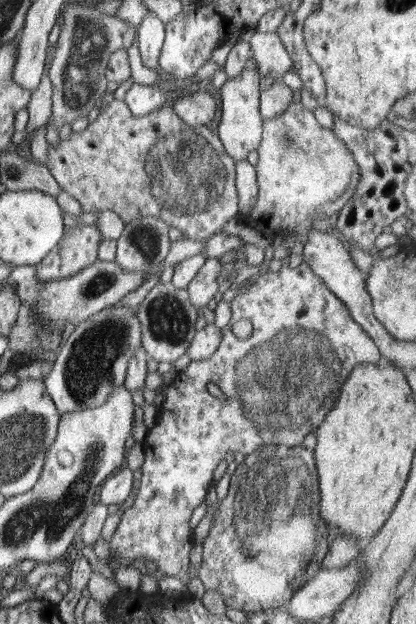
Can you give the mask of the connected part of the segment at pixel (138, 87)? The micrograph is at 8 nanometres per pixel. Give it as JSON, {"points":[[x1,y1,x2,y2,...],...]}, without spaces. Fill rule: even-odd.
{"points":[[134,83,126,92,124,101,135,116,142,117,155,109,160,109,162,106,169,104,171,100,170,96,164,95,154,85]]}

